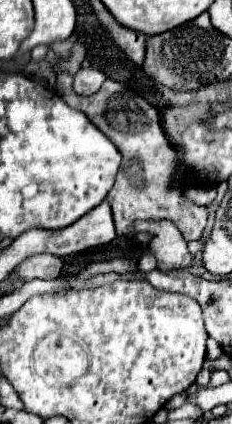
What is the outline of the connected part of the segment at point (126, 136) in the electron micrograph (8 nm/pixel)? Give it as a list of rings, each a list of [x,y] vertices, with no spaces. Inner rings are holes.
[[[60,71],[57,73],[55,89],[70,108],[84,112],[90,118],[90,122],[94,122],[94,126],[102,130],[118,146],[122,154],[122,166],[118,170],[116,184],[108,192],[108,202],[114,212],[116,232],[122,236],[134,234],[132,226],[136,220],[170,220],[176,224],[176,228],[182,232],[182,236],[188,242],[200,240],[206,228],[208,208],[196,206],[178,188],[170,186],[172,174],[178,164],[178,152],[162,130],[158,110],[150,106],[142,96],[138,96],[136,92],[132,92],[130,88],[126,88],[116,80],[106,80],[98,90],[98,94],[90,98],[82,98],[73,90],[73,76]]]

